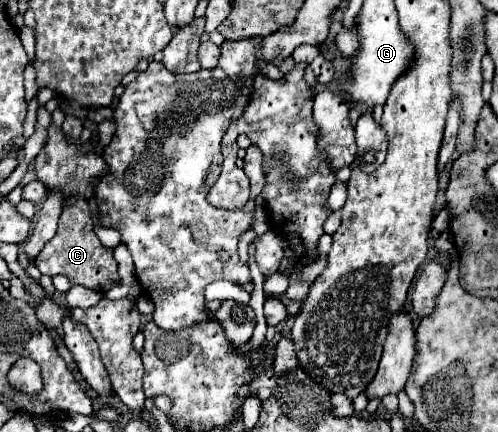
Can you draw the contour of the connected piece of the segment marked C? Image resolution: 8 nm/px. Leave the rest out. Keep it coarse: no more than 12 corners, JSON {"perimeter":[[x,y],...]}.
{"perimeter":[[86,201],[64,207],[36,257],[42,275],[102,295],[120,283]]}

